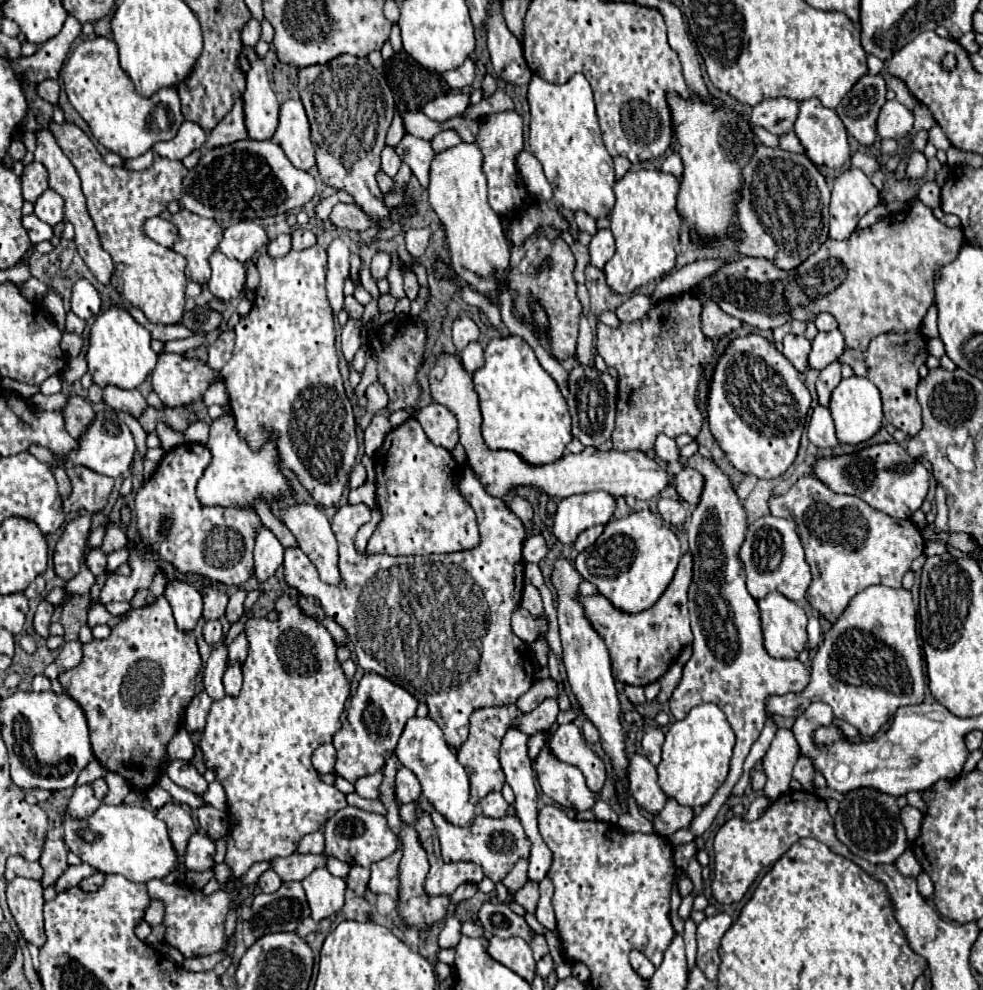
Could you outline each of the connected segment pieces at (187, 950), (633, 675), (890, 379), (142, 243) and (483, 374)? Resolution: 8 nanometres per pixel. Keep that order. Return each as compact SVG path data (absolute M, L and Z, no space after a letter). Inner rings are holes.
M152 879L146 883L150 899L160 899L166 905L166 941L174 943L186 957L194 955L212 955L224 947L224 921L230 909L230 897L226 891L216 891L210 897L204 897L200 889L188 885L166 885L160 879Z
M686 553L676 569L674 579L670 581L670 587L666 587L666 591L662 593L662 599L658 599L658 603L654 603L654 607L650 607L650 611L642 611L642 615L622 615L622 611L614 611L614 607L610 607L608 599L602 599L602 595L578 595L578 603L582 605L586 619L590 621L590 625L596 629L596 633L604 639L610 659L612 659L612 675L614 679L628 683L628 685L648 685L654 683L656 679L660 679L666 669L672 665L672 657L676 661L676 657L680 655L680 649L688 643L692 643L692 631L690 631L690 619L688 619L688 587L690 587L690 579L692 579L692 559Z
M906 333L906 335L878 335L870 341L870 347L862 351L846 349L840 357L840 363L848 363L854 369L854 375L866 377L872 381L880 395L884 407L884 421L892 423L896 429L902 429L910 437L922 429L922 411L916 401L916 385L918 385L918 367L926 363L928 345L922 333Z
M50 121L50 131L54 133L58 145L62 147L64 155L72 161L72 165L76 167L76 173L80 177L82 183L82 191L86 197L86 209L88 215L94 221L94 227L98 231L102 249L110 253L112 261L114 261L114 275L112 275L112 285L116 287L116 291L134 307L142 309L144 315L152 321L152 323L180 323L182 321L182 313L184 313L184 303L186 303L186 275L184 275L184 267L186 267L186 259L168 249L162 247L158 243L154 243L146 233L144 233L144 223L148 217L156 217L160 213L166 211L170 201L180 201L182 197L182 179L188 173L188 169L182 165L182 161L172 161L160 155L154 155L154 163L144 169L144 171L130 171L126 167L110 167L106 165L104 157L98 153L98 149L94 147L94 143L86 137L86 133L74 125L74 123L56 123Z
M518 335L492 339L486 347L486 363L474 371L474 391L478 393L482 413L482 437L490 449L518 453L530 465L548 465L562 457L564 447L572 441L570 413L556 381L542 369L532 347Z

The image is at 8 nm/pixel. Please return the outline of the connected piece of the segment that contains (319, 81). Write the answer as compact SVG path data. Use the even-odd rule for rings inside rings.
M350 55L336 57L322 65L310 65L298 71L298 93L310 121L310 139L316 149L316 167L320 179L336 189L346 189L382 231L390 219L390 209L382 203L382 191L376 183L380 153L386 143L386 131L394 117L394 95L388 85L380 87L374 67L366 59Z

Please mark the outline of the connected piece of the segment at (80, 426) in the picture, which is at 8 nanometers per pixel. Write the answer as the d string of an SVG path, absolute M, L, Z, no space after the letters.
M68 395L68 401L66 405L60 409L62 417L64 417L64 425L66 425L66 431L72 435L72 437L78 437L88 425L90 425L90 419L94 419L94 409L92 405L78 397L78 395Z

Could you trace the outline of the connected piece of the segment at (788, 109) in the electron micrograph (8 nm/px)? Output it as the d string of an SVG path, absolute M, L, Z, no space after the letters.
M776 97L776 99L762 101L752 111L752 123L758 127L764 127L776 137L782 137L794 131L798 107L800 107L800 101L794 101L788 97Z

